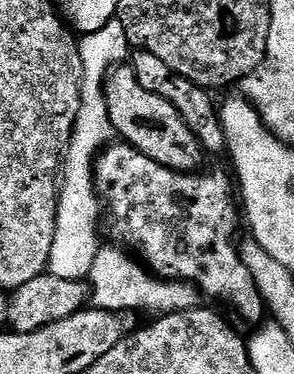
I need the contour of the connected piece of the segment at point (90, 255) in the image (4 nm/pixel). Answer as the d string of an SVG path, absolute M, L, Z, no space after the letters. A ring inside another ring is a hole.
M117 20L104 24L104 28L100 28L100 32L81 35L78 47L80 48L80 60L82 61L82 99L80 100L80 112L74 121L70 145L64 151L58 192L56 236L52 244L48 267L48 272L52 276L56 276L60 280L72 280L73 282L85 279L89 275L100 247L98 221L102 218L102 210L104 218L104 203L94 184L94 163L98 155L111 145L110 138L115 137L114 125L108 116L108 104L106 103L106 73L110 71L110 67L125 63L132 54L130 41L124 32L124 24Z

